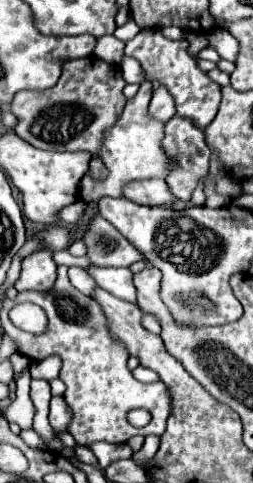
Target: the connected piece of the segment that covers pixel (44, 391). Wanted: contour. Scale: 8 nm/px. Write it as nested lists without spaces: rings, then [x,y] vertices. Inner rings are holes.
[[[31,380],[30,396],[33,404],[35,404],[35,432],[39,432],[55,452],[59,452],[63,448],[63,444],[53,436],[53,430],[47,422],[49,400],[51,400],[49,382],[47,380]]]

